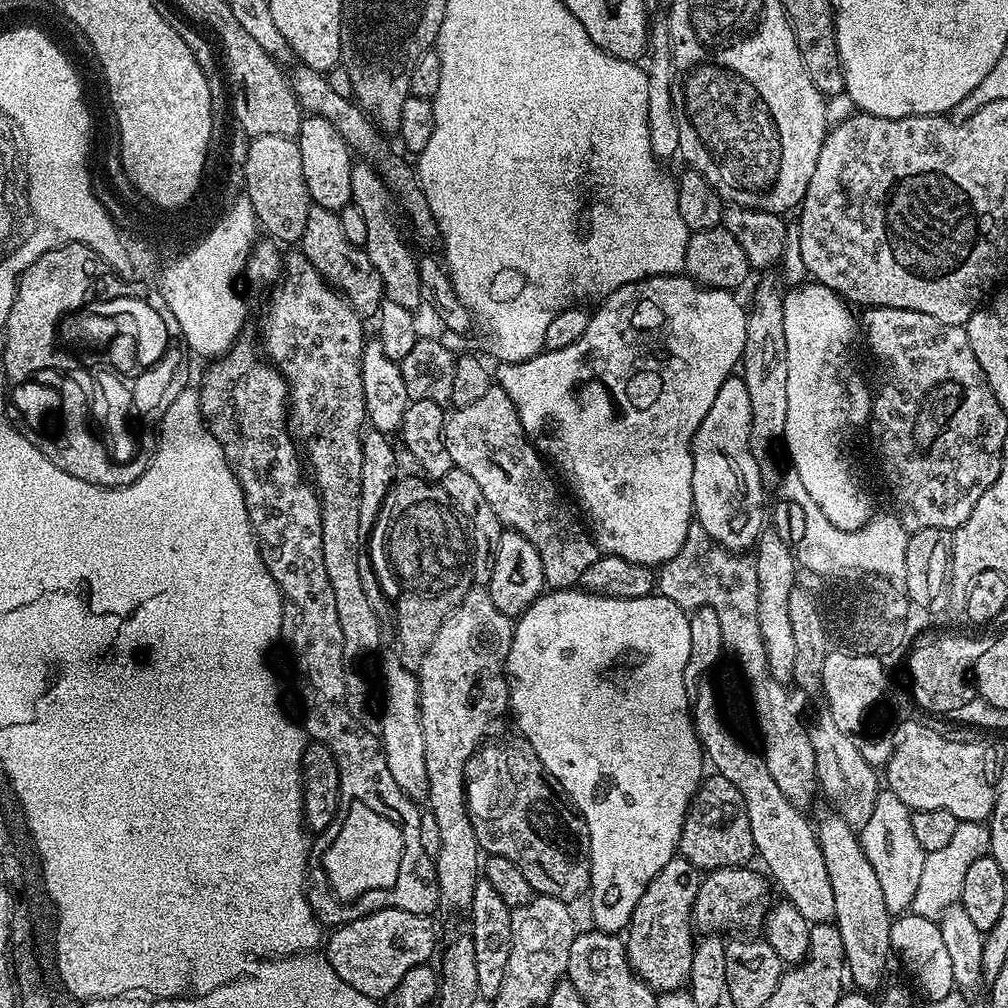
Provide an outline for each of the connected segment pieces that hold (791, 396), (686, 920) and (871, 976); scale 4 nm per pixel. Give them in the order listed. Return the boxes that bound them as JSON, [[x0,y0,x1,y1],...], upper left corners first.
[[782,283,874,530],[626,854,701,993],[814,812,894,994]]

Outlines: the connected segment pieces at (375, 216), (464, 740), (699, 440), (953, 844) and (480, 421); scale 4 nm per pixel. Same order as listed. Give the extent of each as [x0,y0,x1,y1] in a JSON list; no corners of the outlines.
[[350,162,424,310],[418,587,513,909],[692,374,766,553],[910,820,989,920],[444,386,602,590]]

